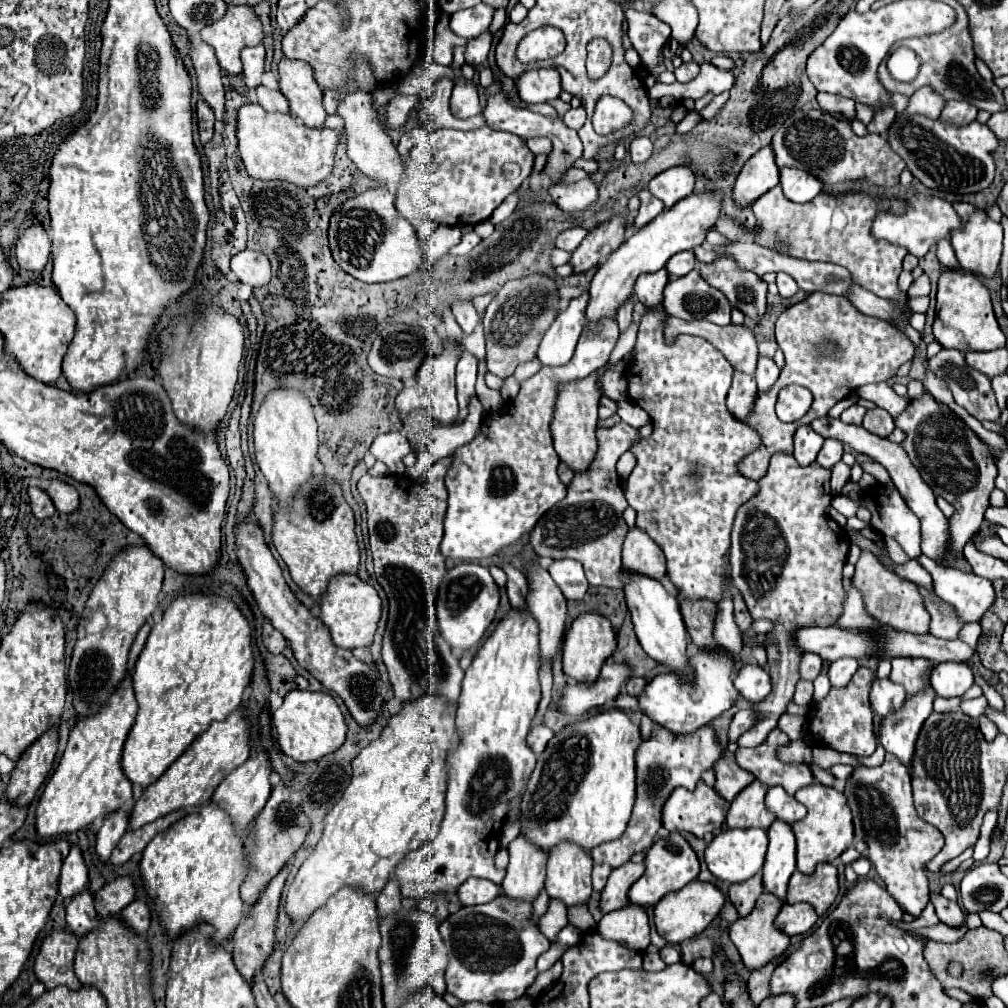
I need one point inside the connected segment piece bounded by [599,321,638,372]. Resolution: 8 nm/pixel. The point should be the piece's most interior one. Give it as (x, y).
(626, 342)

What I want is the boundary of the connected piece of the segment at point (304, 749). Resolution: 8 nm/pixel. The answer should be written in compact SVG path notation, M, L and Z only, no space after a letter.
M290 690L284 696L284 704L272 714L272 724L278 730L278 744L280 750L298 760L298 762L310 762L320 760L326 754L332 754L338 750L346 736L346 722L344 716L336 704L336 700L330 694L324 692L312 692L312 690Z

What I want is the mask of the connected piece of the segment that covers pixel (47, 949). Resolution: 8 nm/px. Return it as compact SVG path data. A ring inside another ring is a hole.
M54 930L44 938L34 962L34 974L46 986L46 990L56 986L80 990L80 982L74 974L76 948L78 938L68 930Z

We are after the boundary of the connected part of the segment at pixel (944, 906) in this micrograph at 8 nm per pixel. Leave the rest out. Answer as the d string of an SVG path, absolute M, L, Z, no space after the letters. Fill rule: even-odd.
M930 894L930 900L932 900L932 904L936 908L936 916L940 918L942 924L952 926L952 928L966 926L966 916L956 902L950 902L940 894Z

